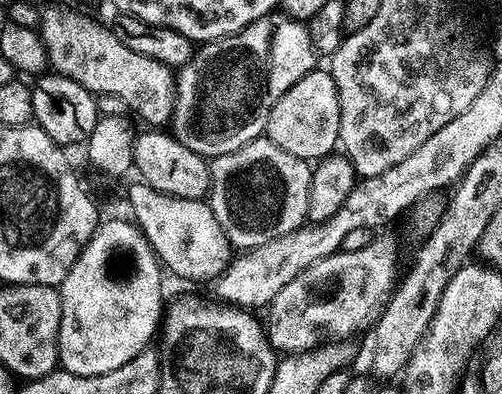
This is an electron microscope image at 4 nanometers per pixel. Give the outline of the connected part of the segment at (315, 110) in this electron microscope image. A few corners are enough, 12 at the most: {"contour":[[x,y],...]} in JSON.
{"contour":[[312,68],[273,104],[266,137],[304,160],[339,142],[333,76]]}

